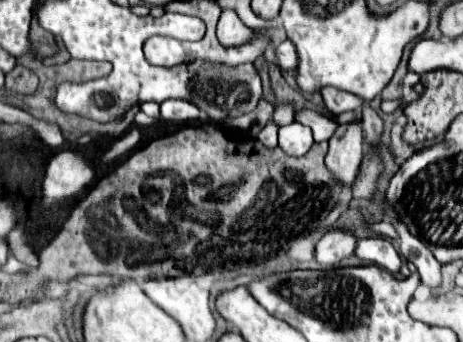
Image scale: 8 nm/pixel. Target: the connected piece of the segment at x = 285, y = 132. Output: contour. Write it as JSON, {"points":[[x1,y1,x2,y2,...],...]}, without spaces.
{"points":[[294,121,286,127,280,127,280,131,278,131,278,147,282,151,286,151,286,155,302,157,310,151,312,145,314,145,312,131,306,125,300,125]]}

